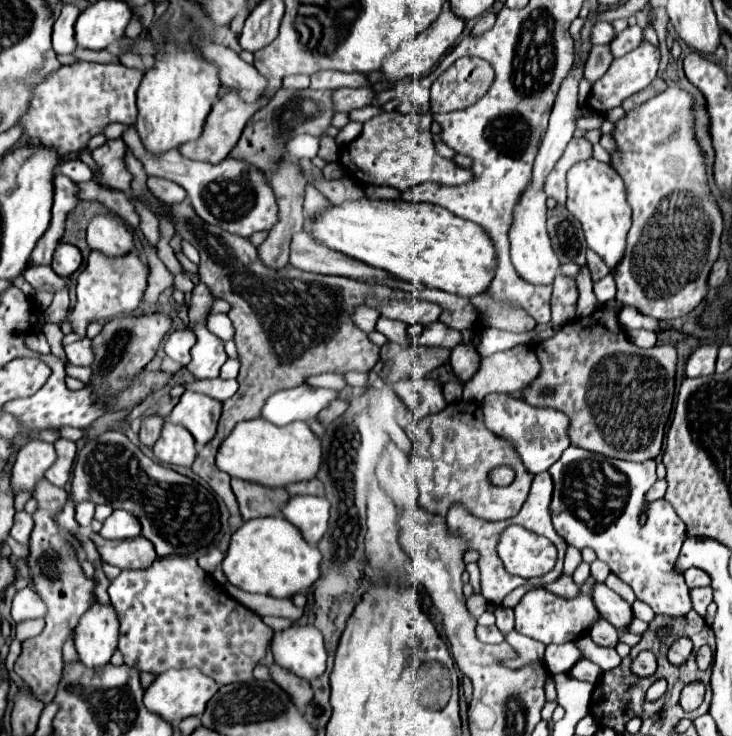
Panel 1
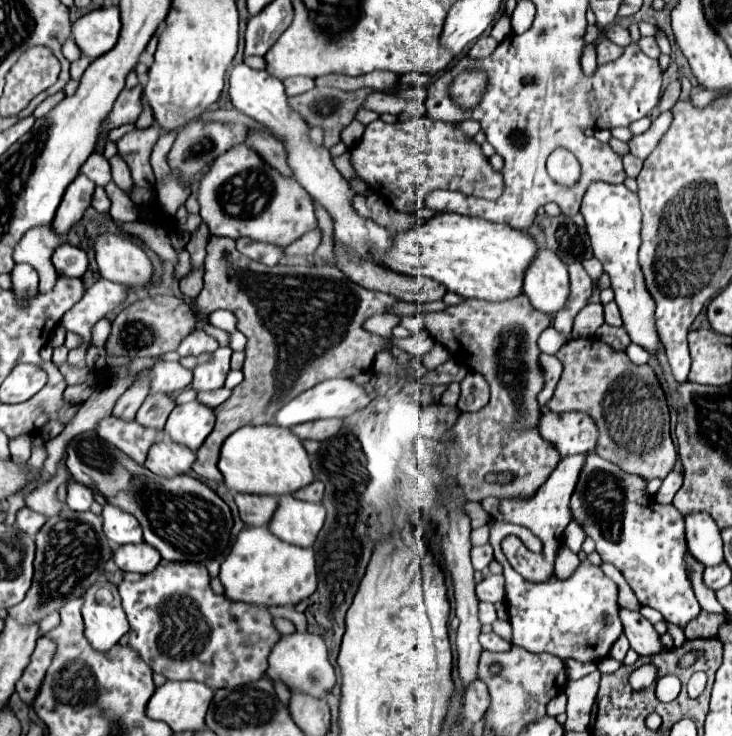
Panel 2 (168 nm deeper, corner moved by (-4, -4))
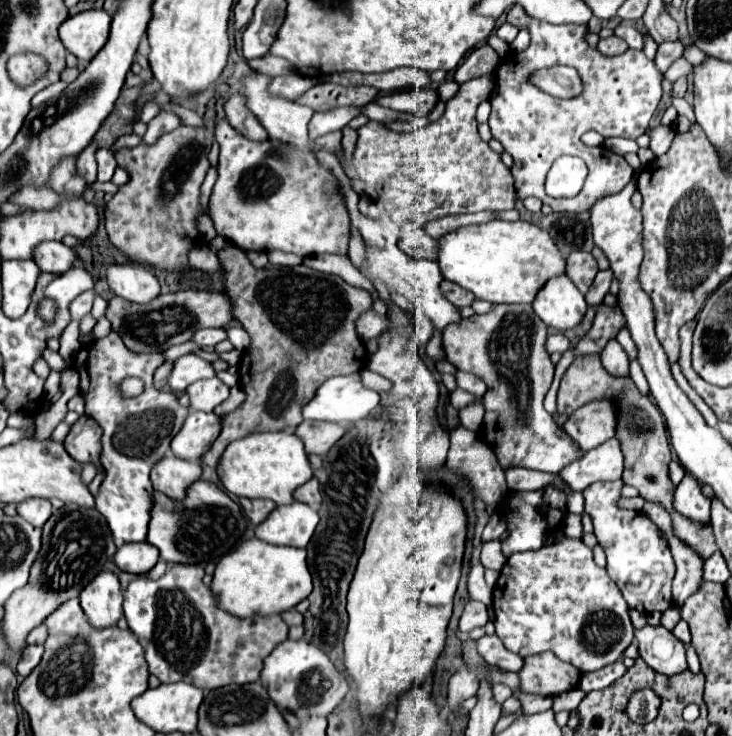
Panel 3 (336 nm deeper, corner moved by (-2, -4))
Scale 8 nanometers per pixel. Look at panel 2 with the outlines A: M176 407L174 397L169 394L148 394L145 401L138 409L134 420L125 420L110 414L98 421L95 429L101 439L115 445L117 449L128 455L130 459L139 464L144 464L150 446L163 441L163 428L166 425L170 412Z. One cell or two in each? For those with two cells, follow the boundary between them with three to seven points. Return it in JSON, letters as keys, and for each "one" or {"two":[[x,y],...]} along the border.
{"A":{"two":[[135,418],[142,425],[162,430]]}}

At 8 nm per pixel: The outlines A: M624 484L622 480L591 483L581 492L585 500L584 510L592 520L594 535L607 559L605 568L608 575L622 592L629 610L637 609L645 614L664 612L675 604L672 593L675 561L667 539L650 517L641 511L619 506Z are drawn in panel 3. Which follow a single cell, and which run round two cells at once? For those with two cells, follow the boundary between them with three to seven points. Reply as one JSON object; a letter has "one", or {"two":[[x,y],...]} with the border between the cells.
{"A":"one"}

